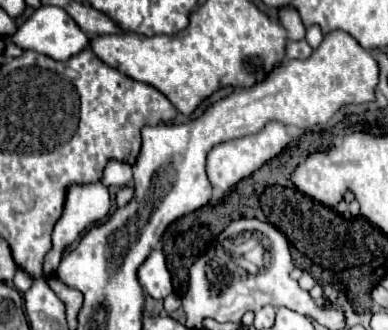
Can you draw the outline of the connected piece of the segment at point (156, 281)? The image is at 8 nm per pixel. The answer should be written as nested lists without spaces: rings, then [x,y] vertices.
[[[157,248],[153,250],[147,260],[139,266],[137,270],[137,280],[141,282],[143,290],[159,300],[159,298],[165,298],[173,292],[173,284],[171,284],[171,274],[167,270],[167,264],[165,264],[165,256],[163,252]]]

